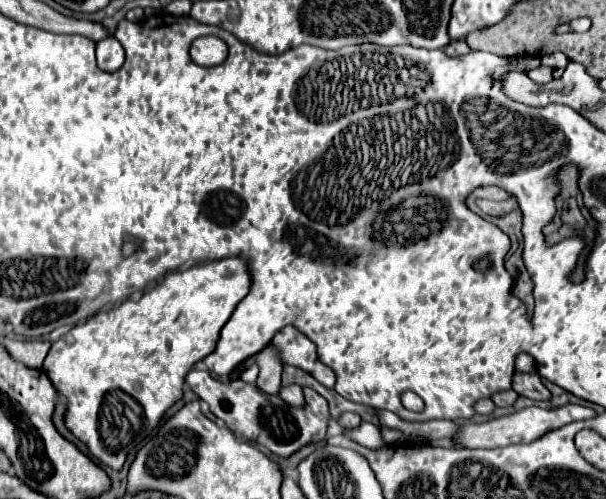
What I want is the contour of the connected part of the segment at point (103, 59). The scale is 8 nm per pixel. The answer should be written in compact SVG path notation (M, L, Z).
M106 37L96 43L96 57L98 57L98 67L102 71L114 73L124 63L124 49L114 37Z

